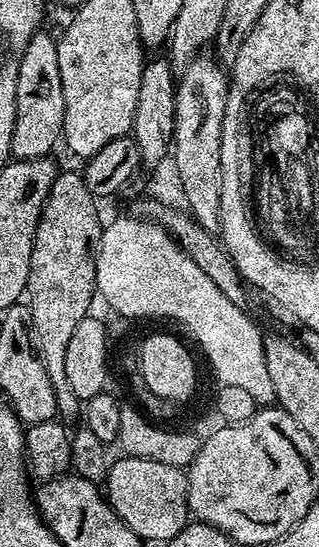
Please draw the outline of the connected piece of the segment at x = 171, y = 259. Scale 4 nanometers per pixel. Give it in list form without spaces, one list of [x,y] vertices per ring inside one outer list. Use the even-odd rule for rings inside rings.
[[[126,217],[115,218],[111,223],[108,221],[99,236],[99,249],[95,252],[95,289],[98,297],[104,298],[114,313],[134,320],[172,318],[180,322],[203,349],[212,372],[220,378],[218,381],[222,385],[245,388],[256,404],[274,403],[273,380],[269,380],[269,372],[265,368],[265,334],[259,331],[250,313],[237,308],[237,304],[233,304],[233,300],[229,300],[229,296],[225,296],[225,292],[221,292],[221,288],[217,288],[217,284],[213,284],[213,280],[201,272],[201,268],[197,268],[197,264],[179,247],[179,243],[156,222],[149,222],[146,218]]]

